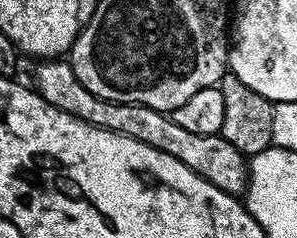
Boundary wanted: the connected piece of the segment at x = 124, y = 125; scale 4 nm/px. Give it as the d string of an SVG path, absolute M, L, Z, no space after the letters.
M62 58L48 59L40 62L35 71L34 90L39 92L49 105L61 109L65 113L73 113L73 117L81 117L81 121L89 121L89 125L97 125L101 129L109 129L113 133L121 133L133 137L137 141L145 141L145 145L153 145L153 149L161 149L161 153L169 153L181 161L181 165L189 165L193 173L205 177L217 189L236 197L242 196L247 190L249 174L248 156L242 155L229 141L225 141L222 134L202 135L188 133L181 129L177 121L171 119L170 114L154 111L140 103L118 103L97 97L77 81L70 62Z

